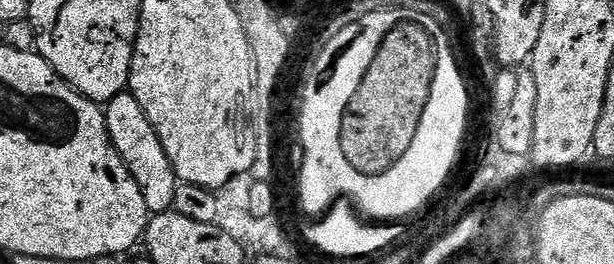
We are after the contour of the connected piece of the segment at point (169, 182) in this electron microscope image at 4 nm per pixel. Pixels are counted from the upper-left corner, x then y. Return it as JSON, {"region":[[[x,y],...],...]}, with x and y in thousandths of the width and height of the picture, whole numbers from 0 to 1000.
{"region":[[[202,345],[174,386],[171,439],[181,561],[187,568],[189,598],[207,636],[213,682],[226,712],[226,731],[239,773],[241,811],[257,814],[274,803],[285,773],[288,674],[230,405],[215,375],[212,348]]]}

